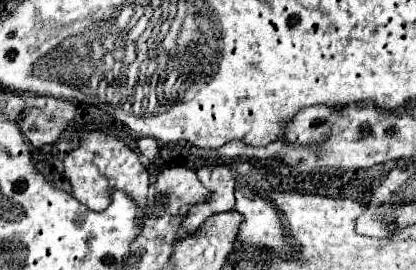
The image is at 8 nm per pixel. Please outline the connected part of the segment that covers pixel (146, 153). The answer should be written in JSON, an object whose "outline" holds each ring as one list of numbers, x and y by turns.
{"outline":[[140,137,140,139,138,139,138,149,142,151,142,159,144,159,144,163,148,163,148,161,154,159,158,145,156,145,156,141,154,141,152,137]]}

